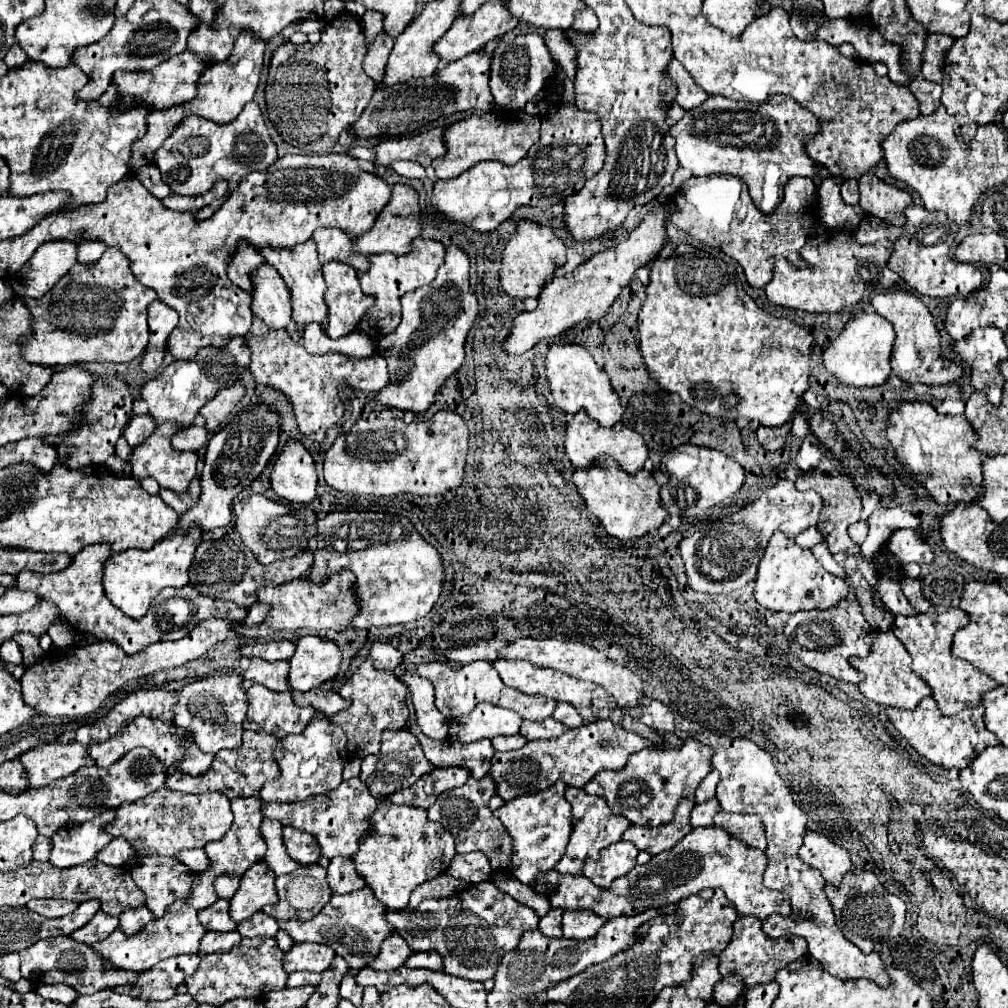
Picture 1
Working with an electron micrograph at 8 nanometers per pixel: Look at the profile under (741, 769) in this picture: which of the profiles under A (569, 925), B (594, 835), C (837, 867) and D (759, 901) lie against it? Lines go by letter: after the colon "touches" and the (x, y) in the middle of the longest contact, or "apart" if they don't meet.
A: apart
B: apart
C: touches (807, 863)
D: touches (775, 889)

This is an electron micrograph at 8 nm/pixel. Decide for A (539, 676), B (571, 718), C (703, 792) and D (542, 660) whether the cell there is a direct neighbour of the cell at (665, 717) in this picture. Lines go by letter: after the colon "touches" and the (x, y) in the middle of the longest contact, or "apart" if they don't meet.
A: touches (644, 723)
B: apart
C: apart
D: touches (638, 704)

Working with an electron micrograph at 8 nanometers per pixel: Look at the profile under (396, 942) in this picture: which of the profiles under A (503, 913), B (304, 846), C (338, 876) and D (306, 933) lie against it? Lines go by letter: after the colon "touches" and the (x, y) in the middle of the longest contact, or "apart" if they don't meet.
A: touches (405, 940)
B: apart
C: apart
D: touches (379, 948)

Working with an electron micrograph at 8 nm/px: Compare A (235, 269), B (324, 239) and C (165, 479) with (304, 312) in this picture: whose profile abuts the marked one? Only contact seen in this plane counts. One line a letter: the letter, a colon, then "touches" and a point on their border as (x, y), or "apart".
A: touches (261, 255)
B: touches (317, 251)
C: apart

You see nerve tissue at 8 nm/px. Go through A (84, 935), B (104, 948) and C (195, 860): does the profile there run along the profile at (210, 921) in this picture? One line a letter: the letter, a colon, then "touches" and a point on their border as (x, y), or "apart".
A: apart
B: touches (202, 909)
C: apart

